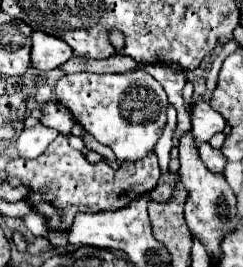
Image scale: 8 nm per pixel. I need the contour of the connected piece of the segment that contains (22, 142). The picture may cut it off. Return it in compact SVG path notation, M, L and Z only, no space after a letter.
M41 124L25 128L17 138L17 154L21 158L37 158L57 138L57 134L59 134L57 130Z

